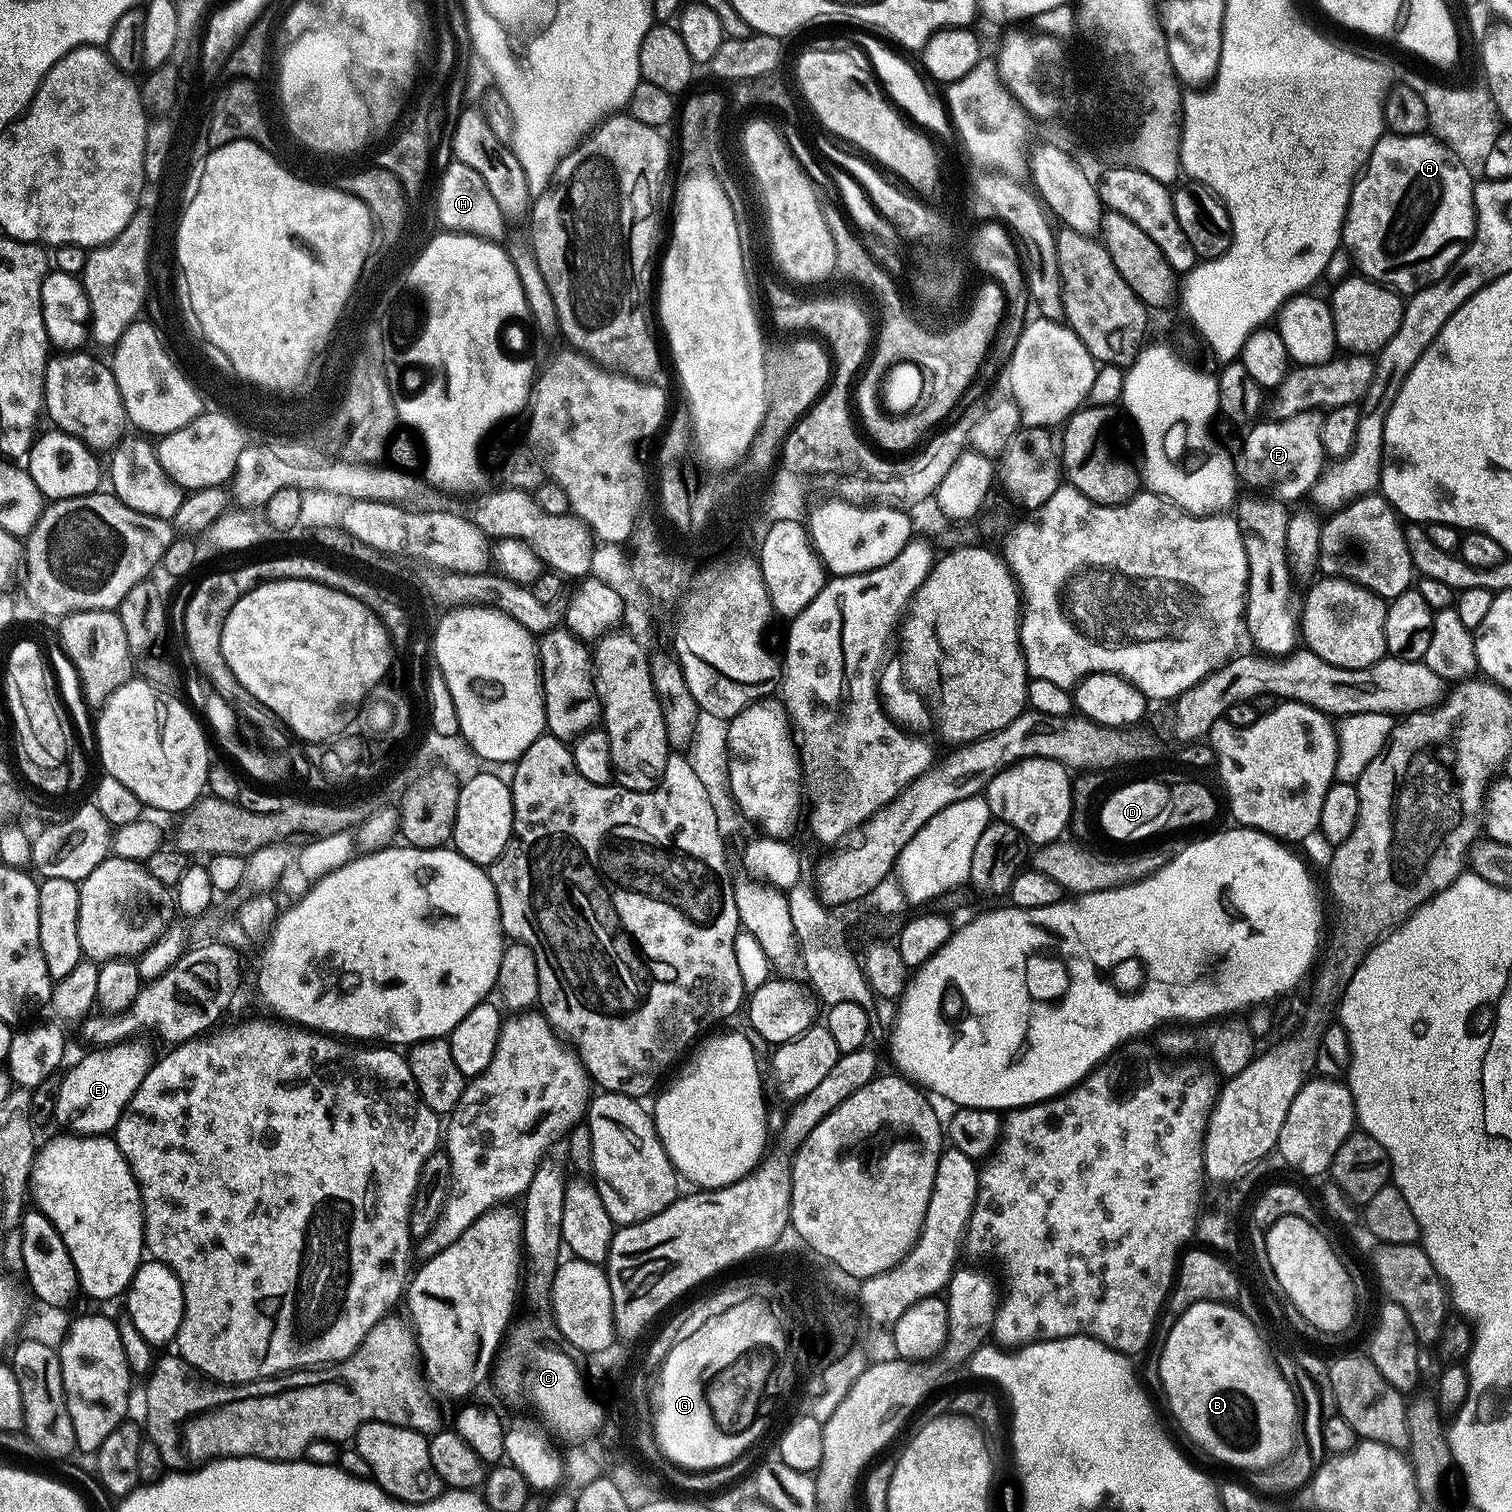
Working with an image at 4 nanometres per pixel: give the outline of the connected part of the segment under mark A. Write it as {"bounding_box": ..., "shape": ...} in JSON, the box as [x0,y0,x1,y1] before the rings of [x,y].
{"bounding_box":[1342,135,1476,294],"shape":[[[1433,135],[1381,136],[1363,172],[1356,177],[1344,215],[1342,244],[1359,275],[1401,294],[1411,294],[1438,282],[1452,269],[1452,263],[1463,254],[1476,233],[1473,187],[1474,177],[1443,141]]]}

